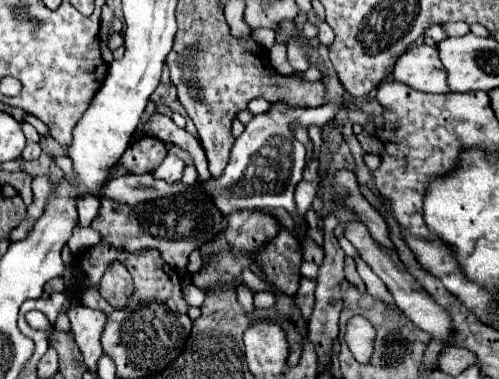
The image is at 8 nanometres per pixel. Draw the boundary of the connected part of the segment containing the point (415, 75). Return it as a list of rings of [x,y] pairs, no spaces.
[[[416,45],[396,61],[392,77],[424,93],[448,93],[446,71],[438,61],[436,45]]]

